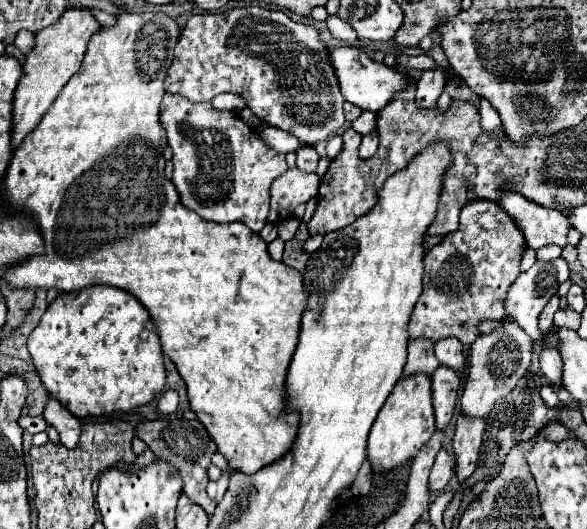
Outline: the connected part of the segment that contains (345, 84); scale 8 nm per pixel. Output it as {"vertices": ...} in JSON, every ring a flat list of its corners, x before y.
{"vertices":[[329,41,329,43,325,43,325,47,329,51,329,61,337,75,343,97,363,111,377,113,381,107,385,107,385,103,389,103,389,99,393,95,397,95,411,81,409,75,405,75,405,79,403,79,395,69,389,69,383,63,373,61,369,55,365,55,365,51,361,51,355,45,339,45,339,43,333,45]]}

